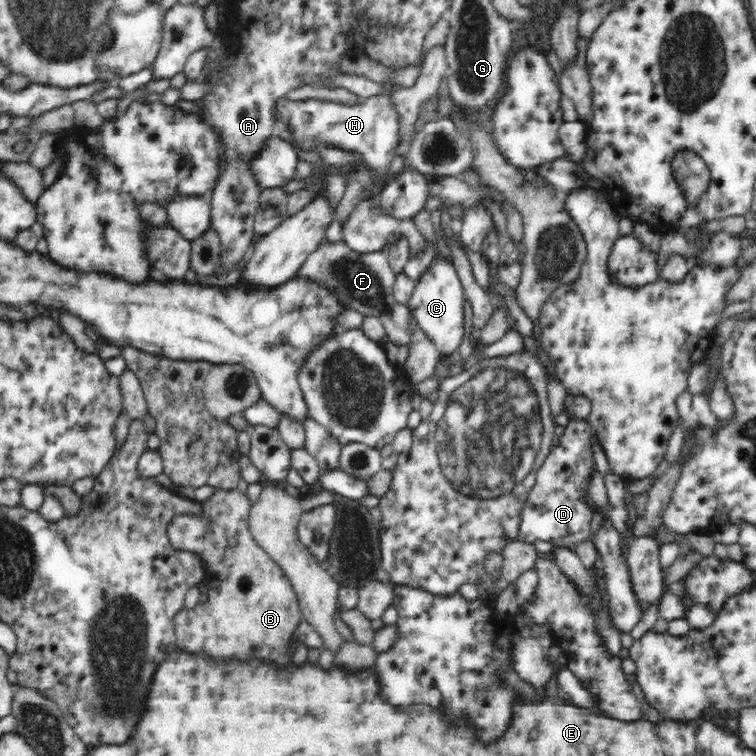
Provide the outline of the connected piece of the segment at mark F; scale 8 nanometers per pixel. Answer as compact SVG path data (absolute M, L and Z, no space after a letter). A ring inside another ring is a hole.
M327 239L308 255L296 274L310 276L310 280L322 280L326 288L334 288L334 292L338 292L337 299L345 302L347 308L366 316L379 317L386 329L388 340L398 346L405 345L409 348L411 341L409 320L412 318L412 311L407 304L399 303L395 299L393 293L395 275L384 250L360 254L348 247L344 240L329 242Z

